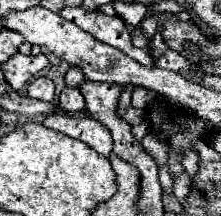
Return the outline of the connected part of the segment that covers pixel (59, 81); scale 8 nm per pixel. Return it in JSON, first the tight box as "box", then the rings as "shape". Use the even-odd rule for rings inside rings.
{"box":[41,47,71,93],"shape":[[[42,47],[43,54],[46,55],[49,60],[49,65],[45,67],[45,71],[41,71],[41,75],[45,75],[45,77],[49,77],[55,85],[57,85],[57,93],[65,87],[65,73],[71,69],[71,63],[67,63],[67,61],[63,61],[63,59],[59,59],[57,55],[49,52],[46,48]]]}

